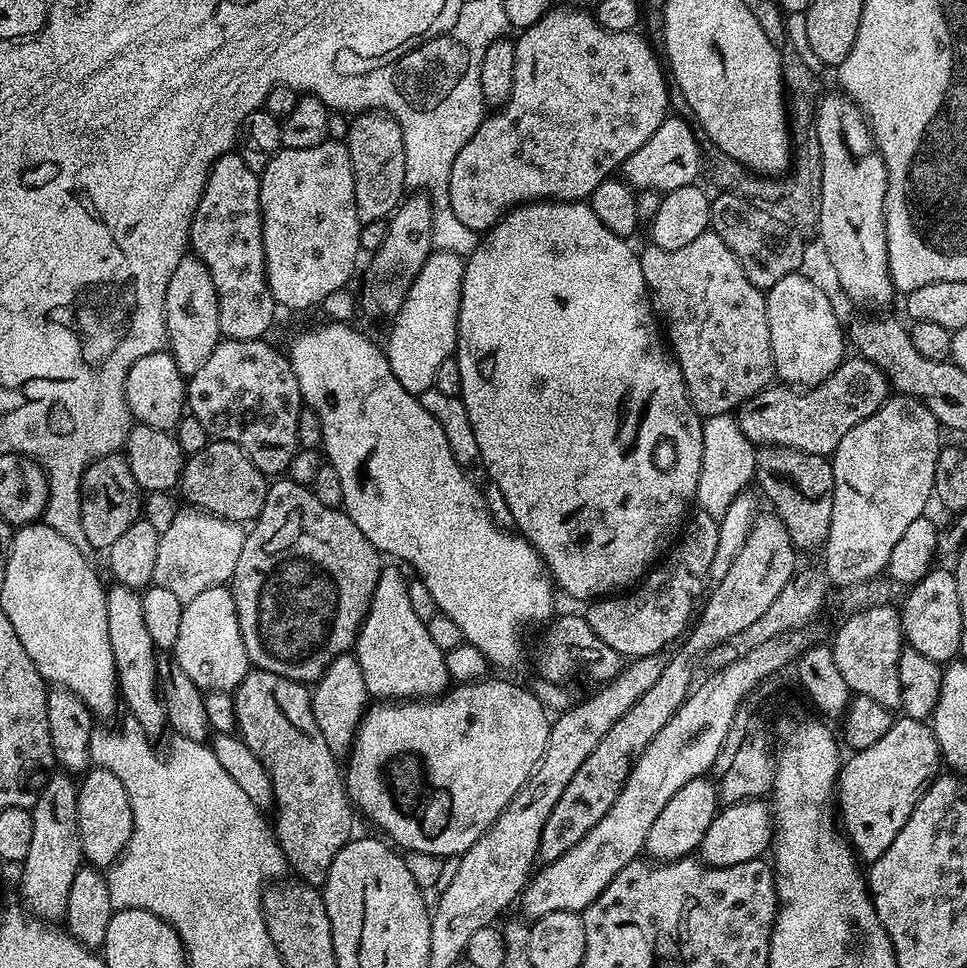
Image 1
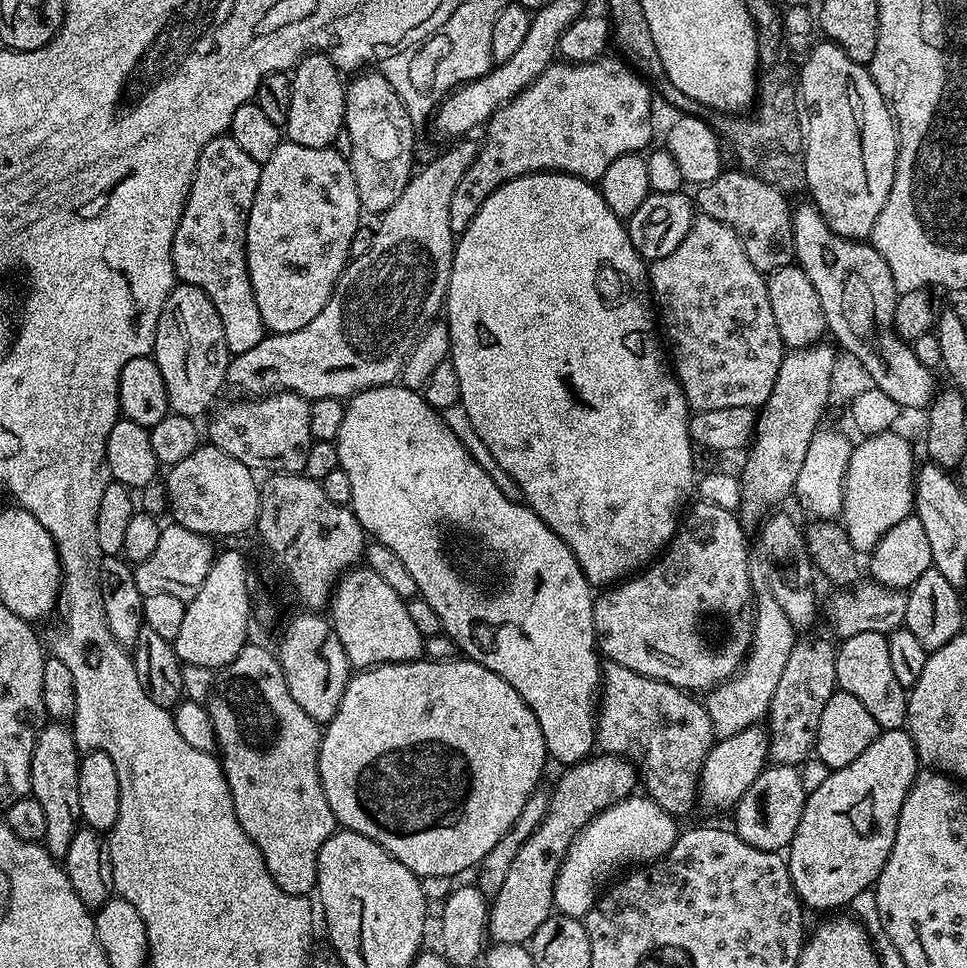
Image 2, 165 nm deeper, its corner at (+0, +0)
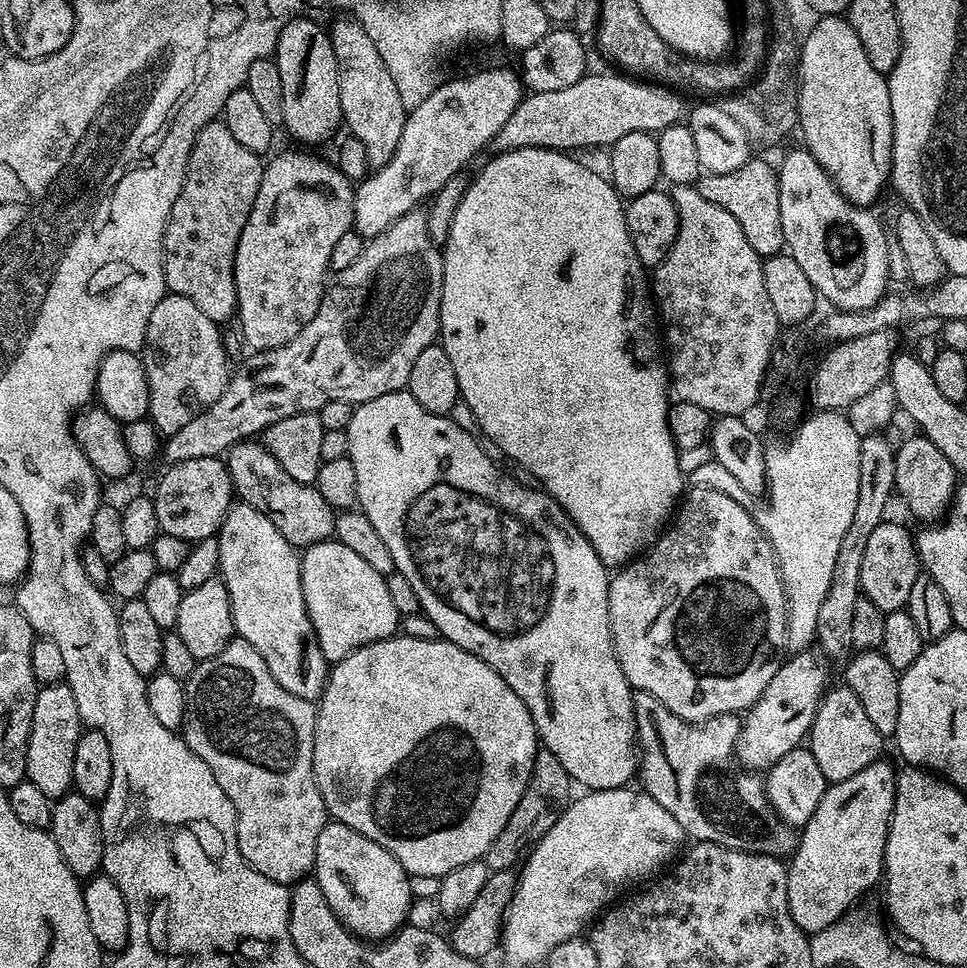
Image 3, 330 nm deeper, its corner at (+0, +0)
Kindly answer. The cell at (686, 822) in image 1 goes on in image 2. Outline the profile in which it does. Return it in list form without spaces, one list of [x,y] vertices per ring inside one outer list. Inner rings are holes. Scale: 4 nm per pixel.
[[[755,726],[744,729],[733,737],[717,739],[706,754],[704,766],[700,771],[698,800],[708,808],[735,809],[736,804],[754,786],[758,774],[769,763],[768,734],[763,727]]]

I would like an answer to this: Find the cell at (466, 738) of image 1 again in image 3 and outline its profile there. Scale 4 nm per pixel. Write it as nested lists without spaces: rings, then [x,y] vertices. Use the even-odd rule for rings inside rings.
[[[397,634],[389,640],[362,646],[351,652],[345,660],[337,660],[331,665],[328,685],[319,698],[316,710],[312,765],[316,785],[322,794],[324,805],[328,807],[328,815],[335,823],[350,826],[350,830],[358,830],[358,834],[370,838],[370,842],[378,842],[378,846],[398,858],[409,877],[442,877],[450,874],[450,870],[458,870],[458,866],[466,866],[466,862],[474,862],[486,856],[527,788],[537,751],[536,727],[530,718],[530,710],[526,710],[526,702],[522,702],[522,698],[518,698],[518,694],[514,694],[514,690],[506,686],[502,677],[493,668],[486,666],[486,662],[482,662],[482,658],[443,638],[423,640]]]

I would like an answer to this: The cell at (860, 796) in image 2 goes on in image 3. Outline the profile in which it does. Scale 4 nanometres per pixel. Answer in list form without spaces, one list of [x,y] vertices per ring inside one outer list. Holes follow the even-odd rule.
[[[881,758],[866,766],[866,770],[858,770],[854,778],[829,784],[822,802],[818,802],[818,810],[802,826],[796,851],[787,865],[788,905],[790,918],[806,934],[835,924],[863,892],[881,883],[897,774],[886,760]]]

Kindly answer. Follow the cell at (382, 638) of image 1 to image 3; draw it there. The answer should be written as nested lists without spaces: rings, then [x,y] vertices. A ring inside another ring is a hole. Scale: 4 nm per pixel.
[[[335,538],[309,544],[303,549],[300,581],[316,641],[329,662],[345,660],[362,646],[397,635],[402,617],[394,610],[385,576]]]

